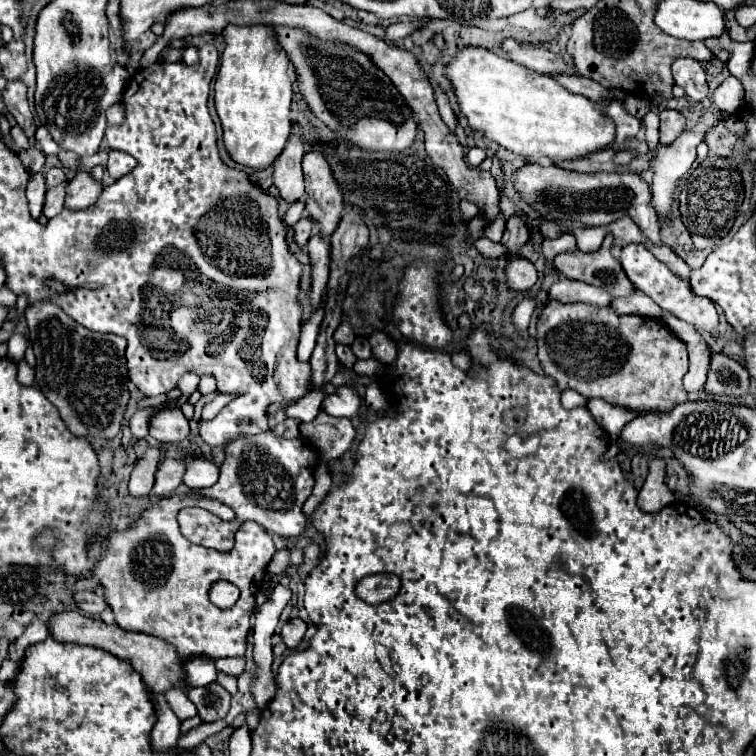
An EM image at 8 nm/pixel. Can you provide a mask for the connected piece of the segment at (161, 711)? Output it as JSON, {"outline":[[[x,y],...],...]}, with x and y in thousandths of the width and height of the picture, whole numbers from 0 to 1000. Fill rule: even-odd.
{"outline":[[[204,917],[204,933],[209,940],[209,956],[201,964],[198,983],[204,993],[225,993],[233,988],[233,980],[238,975],[238,951],[228,943],[222,935],[217,919]]]}

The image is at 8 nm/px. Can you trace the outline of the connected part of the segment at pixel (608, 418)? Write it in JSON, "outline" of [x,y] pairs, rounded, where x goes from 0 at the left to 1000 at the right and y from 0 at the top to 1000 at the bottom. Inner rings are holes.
{"outline":[[[780,528],[778,530],[778,544],[788,554],[788,560],[804,573],[804,578],[810,583],[815,583],[817,581],[817,570],[823,570],[823,565],[833,554],[841,552],[841,549],[833,549],[833,544],[823,544],[820,538],[812,538],[812,536],[802,533],[799,528]]]}

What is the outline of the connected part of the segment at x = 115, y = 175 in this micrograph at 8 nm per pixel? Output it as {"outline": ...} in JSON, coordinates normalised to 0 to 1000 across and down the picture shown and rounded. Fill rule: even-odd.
{"outline":[[[146,200],[146,208],[143,208],[143,229],[148,237],[159,237],[161,231],[172,229],[180,218],[180,210],[172,205],[172,202],[164,202],[164,200]]]}

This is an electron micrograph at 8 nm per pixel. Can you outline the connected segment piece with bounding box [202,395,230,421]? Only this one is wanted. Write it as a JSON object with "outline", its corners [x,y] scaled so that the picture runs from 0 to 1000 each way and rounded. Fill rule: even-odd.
{"outline":[[[286,522],[286,528],[278,530],[278,533],[267,541],[267,557],[280,557],[302,530],[304,530],[302,522]]]}

